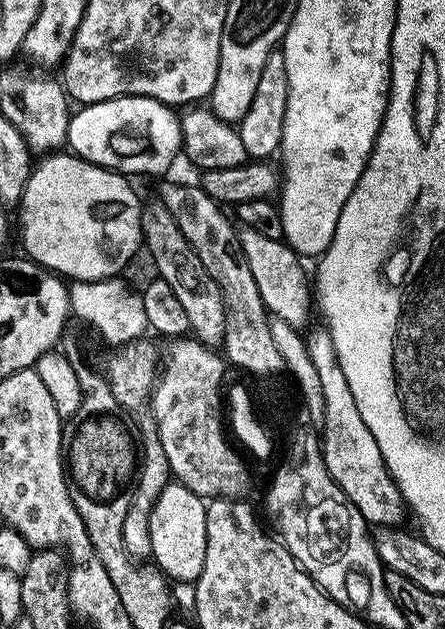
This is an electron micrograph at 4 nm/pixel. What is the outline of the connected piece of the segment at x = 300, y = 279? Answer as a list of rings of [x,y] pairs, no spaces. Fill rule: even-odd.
[[[241,228],[238,233],[238,240],[240,243],[240,255],[243,264],[250,267],[250,275],[254,275],[254,283],[258,283],[258,295],[262,299],[265,310],[273,318],[284,320],[285,323],[295,327],[302,326],[307,313],[308,313],[308,287],[310,291],[310,279],[304,275],[302,258],[300,254],[290,248],[284,241],[275,241],[274,239],[266,239],[266,235],[262,235],[253,229]]]

